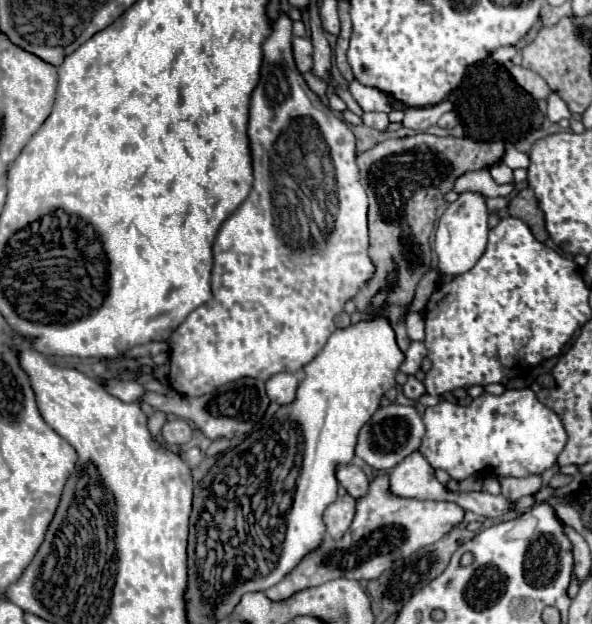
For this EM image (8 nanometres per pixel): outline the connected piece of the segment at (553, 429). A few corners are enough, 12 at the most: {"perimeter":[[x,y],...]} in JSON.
{"perimeter":[[530,388],[426,408],[454,480],[542,474],[568,440]]}

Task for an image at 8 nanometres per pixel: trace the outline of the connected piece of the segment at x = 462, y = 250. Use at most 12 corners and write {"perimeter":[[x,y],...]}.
{"perimeter":[[462,192],[442,214],[434,250],[444,282],[486,250],[488,210]]}

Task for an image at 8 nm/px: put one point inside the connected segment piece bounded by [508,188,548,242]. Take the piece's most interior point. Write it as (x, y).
(524, 205)

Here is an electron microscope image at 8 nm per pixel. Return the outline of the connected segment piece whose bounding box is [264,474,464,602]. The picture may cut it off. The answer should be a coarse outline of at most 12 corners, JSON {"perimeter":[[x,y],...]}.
{"perimeter":[[370,482],[340,540],[326,538],[264,594],[374,580],[464,520],[454,502]]}

